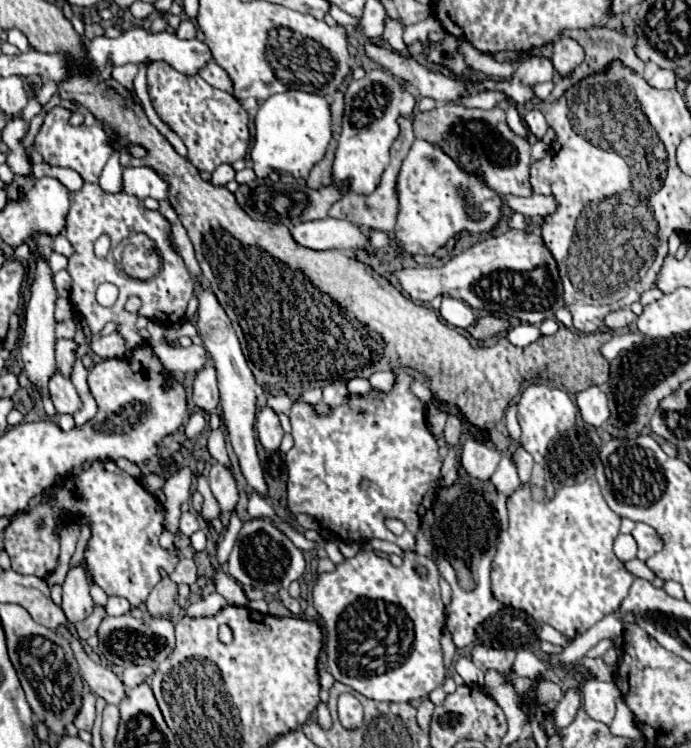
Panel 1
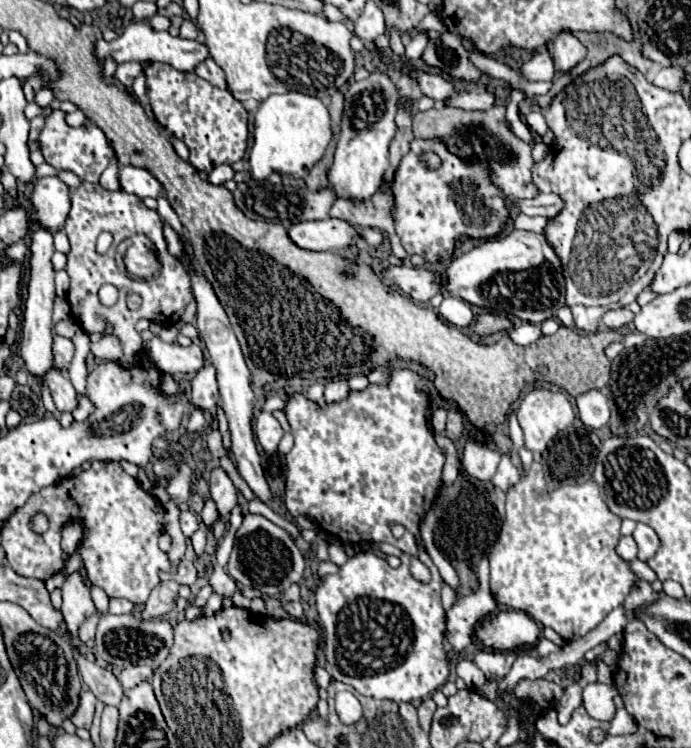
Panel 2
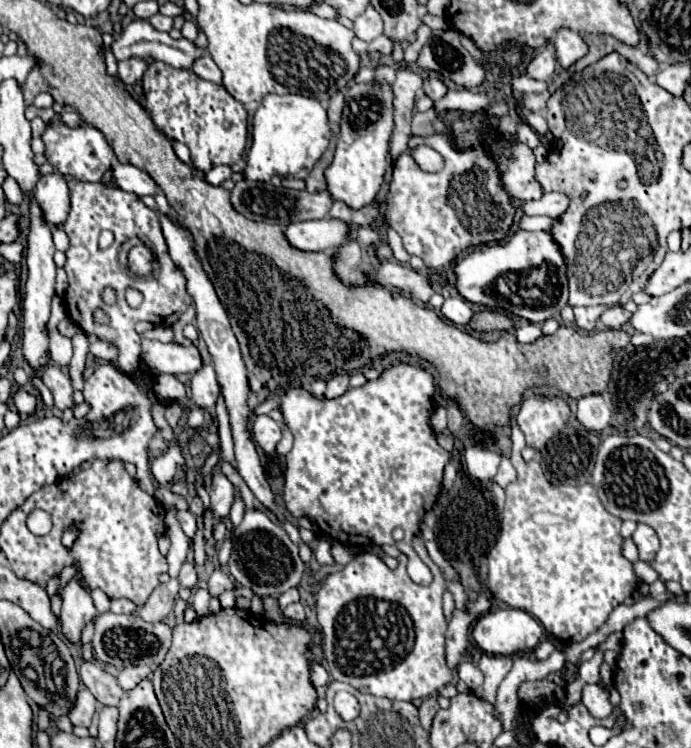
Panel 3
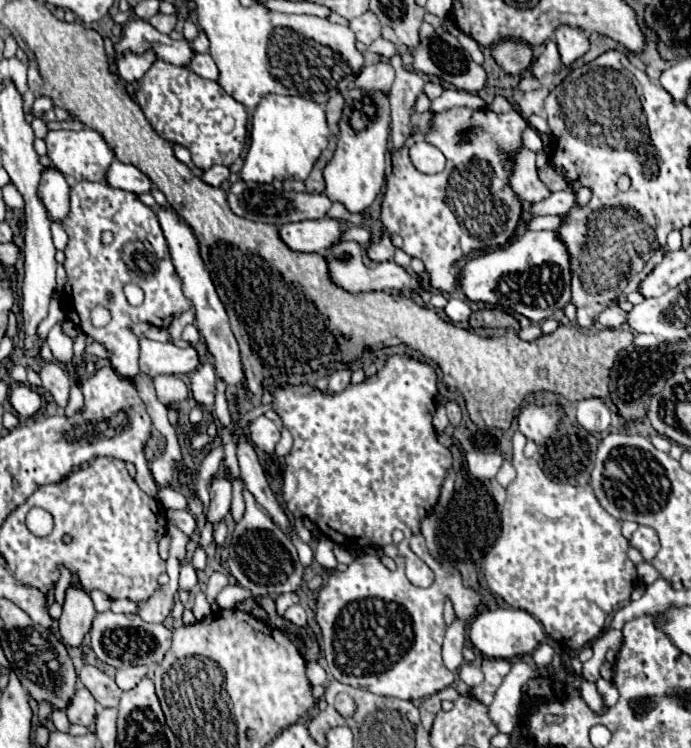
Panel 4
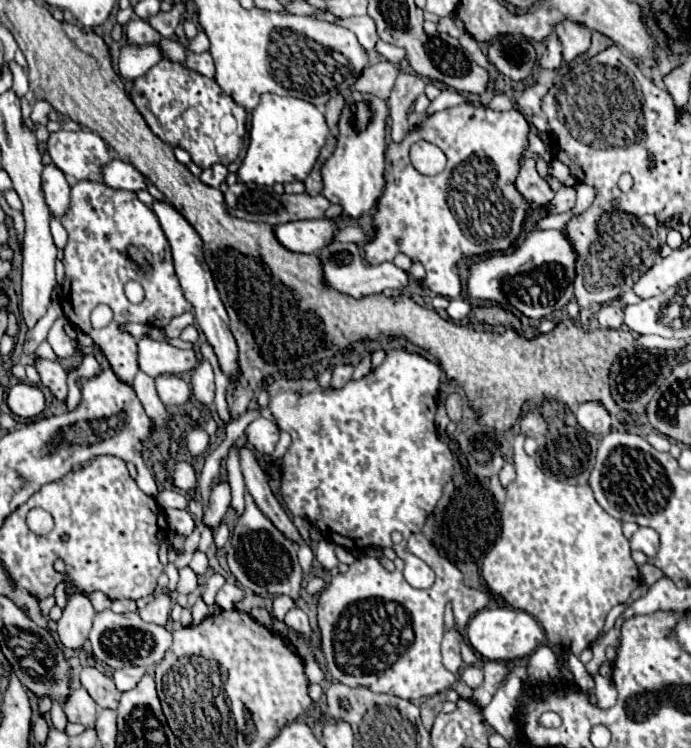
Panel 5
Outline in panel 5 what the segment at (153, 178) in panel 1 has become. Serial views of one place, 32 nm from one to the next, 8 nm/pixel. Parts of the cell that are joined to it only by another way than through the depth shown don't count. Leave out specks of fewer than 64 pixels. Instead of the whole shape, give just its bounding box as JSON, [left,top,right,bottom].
[102,158,146,192]

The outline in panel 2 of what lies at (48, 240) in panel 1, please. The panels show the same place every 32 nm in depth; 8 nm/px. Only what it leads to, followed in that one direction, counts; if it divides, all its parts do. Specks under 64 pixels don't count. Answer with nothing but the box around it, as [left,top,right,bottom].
[22,226,54,376]

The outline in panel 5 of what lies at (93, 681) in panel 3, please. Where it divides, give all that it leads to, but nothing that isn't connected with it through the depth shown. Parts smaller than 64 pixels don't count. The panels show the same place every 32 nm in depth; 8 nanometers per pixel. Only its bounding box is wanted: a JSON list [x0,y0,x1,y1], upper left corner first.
[80,666,120,710]

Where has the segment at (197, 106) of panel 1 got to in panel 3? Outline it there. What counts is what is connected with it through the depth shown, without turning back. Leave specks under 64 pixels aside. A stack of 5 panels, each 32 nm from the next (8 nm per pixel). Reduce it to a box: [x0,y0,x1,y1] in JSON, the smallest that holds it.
[144,62,248,172]

